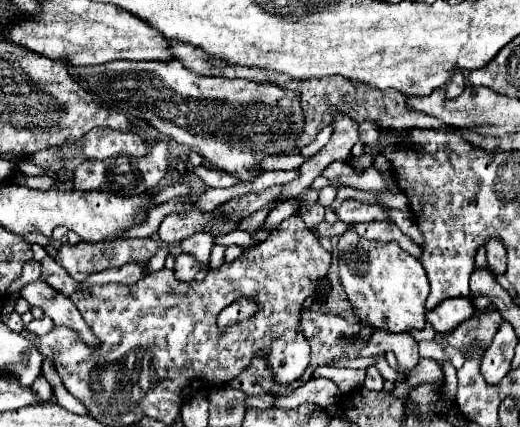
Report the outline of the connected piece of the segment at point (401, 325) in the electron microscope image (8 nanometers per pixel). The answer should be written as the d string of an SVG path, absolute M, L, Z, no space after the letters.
M348 229L338 241L340 279L356 317L376 329L404 333L408 329L422 329L426 323L426 297L430 291L422 263L404 253L394 241L380 243L362 239L354 229Z

